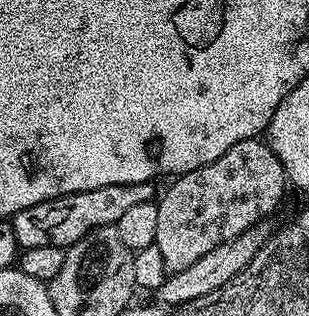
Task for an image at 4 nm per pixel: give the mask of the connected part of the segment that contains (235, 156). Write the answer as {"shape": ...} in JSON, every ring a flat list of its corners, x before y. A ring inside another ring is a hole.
{"shape":[[263,139,238,142,238,146,230,146,222,158,202,166,198,170,190,170,183,176,175,177,172,184,163,192,158,200,158,234,154,245,160,251,160,260,164,263,164,272,171,274,178,270,186,270,186,266,198,262,219,244,225,244,250,228,261,223,263,216,268,216,280,204,286,189,286,177,282,162,274,154,271,144]]}

